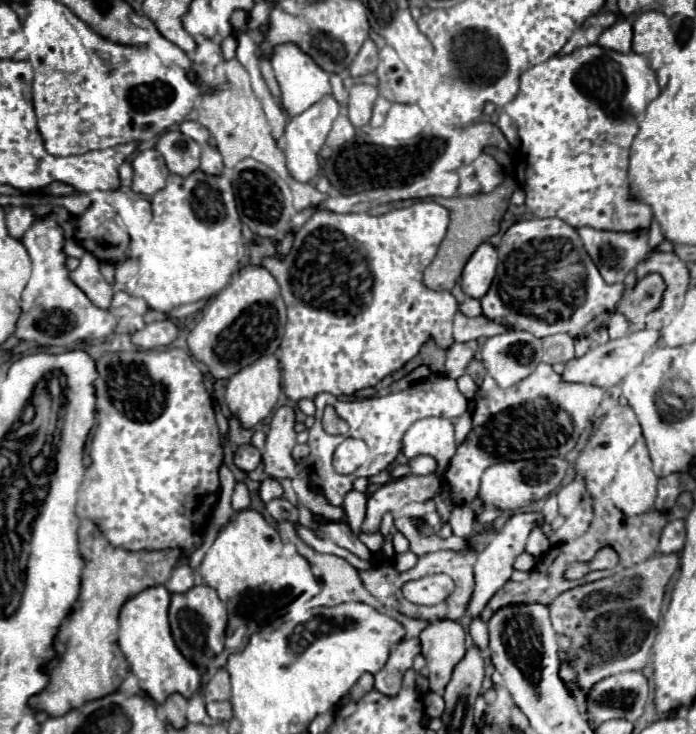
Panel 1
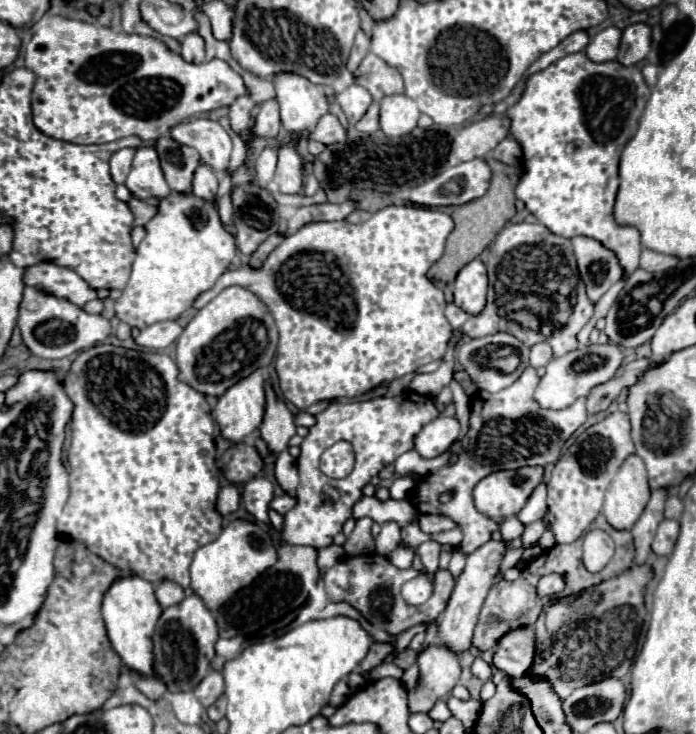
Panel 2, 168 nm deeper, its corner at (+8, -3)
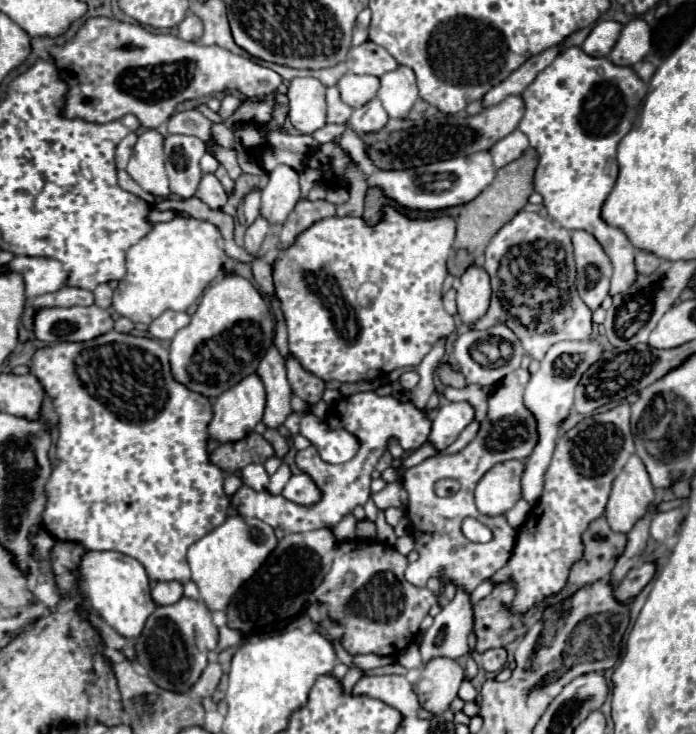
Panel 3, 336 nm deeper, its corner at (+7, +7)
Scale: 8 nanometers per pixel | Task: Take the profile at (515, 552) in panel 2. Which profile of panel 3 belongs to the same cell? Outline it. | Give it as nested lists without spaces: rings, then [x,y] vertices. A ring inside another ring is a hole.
[[[486,580],[486,582],[482,582],[472,594],[470,594],[470,604],[474,606],[478,600],[482,600],[482,598],[486,598],[488,594],[492,592],[492,584],[490,584],[490,580]]]

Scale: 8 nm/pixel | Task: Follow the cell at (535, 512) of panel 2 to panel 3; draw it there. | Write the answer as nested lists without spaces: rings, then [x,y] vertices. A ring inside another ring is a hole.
[[[584,340],[584,342],[558,342],[554,344],[544,360],[540,362],[540,370],[532,374],[526,390],[524,390],[524,404],[534,414],[538,424],[538,444],[534,446],[534,452],[524,460],[524,472],[522,472],[522,498],[528,500],[532,506],[538,502],[544,486],[544,472],[552,460],[554,444],[560,432],[562,422],[568,418],[572,410],[572,398],[574,388],[580,380],[580,376],[588,370],[590,364],[598,362],[604,348],[596,340]]]

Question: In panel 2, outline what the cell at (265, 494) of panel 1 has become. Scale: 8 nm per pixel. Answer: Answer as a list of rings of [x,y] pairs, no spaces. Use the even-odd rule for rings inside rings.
[[[253,478],[243,488],[243,504],[257,522],[267,522],[269,502],[273,500],[273,484],[267,478]]]

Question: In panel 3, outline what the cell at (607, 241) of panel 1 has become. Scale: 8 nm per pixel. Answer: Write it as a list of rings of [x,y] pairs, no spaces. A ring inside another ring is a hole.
[[[572,232],[574,260],[576,260],[576,290],[590,310],[596,310],[608,296],[612,264],[598,240],[584,232]]]

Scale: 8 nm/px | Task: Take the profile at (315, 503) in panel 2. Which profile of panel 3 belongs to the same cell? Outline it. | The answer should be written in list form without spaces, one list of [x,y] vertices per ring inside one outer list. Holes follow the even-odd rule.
[[[360,392],[350,398],[342,398],[338,404],[334,404],[328,410],[326,422],[330,428],[340,426],[348,432],[352,432],[360,440],[358,454],[344,464],[326,464],[314,446],[300,450],[296,454],[296,464],[306,474],[312,476],[312,480],[322,490],[322,500],[314,506],[298,506],[282,495],[271,495],[267,490],[256,492],[250,486],[242,486],[236,494],[232,494],[230,502],[244,518],[260,518],[272,528],[282,528],[284,532],[310,532],[316,528],[334,528],[348,512],[352,512],[358,504],[366,504],[370,498],[370,474],[380,460],[380,456],[388,448],[388,438],[396,436],[404,450],[412,452],[420,448],[430,434],[430,418],[426,412],[418,410],[412,402],[398,402],[392,396],[378,396],[374,392]]]

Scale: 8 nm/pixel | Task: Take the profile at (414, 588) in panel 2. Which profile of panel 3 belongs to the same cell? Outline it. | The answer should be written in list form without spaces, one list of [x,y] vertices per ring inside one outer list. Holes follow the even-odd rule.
[[[518,368],[510,372],[490,394],[488,398],[488,418],[480,424],[478,436],[460,452],[452,456],[440,456],[440,458],[428,458],[426,462],[412,466],[404,472],[402,486],[408,492],[408,508],[406,516],[412,522],[412,540],[414,550],[418,552],[418,560],[408,564],[406,568],[406,580],[414,586],[426,586],[430,578],[438,578],[444,582],[452,582],[466,592],[472,592],[478,584],[488,580],[496,570],[500,570],[506,560],[510,558],[510,550],[516,540],[516,530],[506,524],[504,516],[484,516],[478,512],[474,504],[474,488],[478,480],[498,462],[504,460],[524,460],[530,456],[532,448],[538,442],[536,432],[536,420],[522,404],[522,394],[526,388],[526,382],[530,378],[530,372],[524,368]],[[440,478],[452,478],[460,482],[460,490],[448,498],[440,498],[434,494],[434,482]],[[470,516],[480,520],[484,526],[488,526],[494,534],[494,538],[486,544],[470,542],[460,526],[462,520]]]

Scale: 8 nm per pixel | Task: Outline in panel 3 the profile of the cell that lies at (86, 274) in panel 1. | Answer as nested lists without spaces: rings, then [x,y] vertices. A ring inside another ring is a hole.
[[[14,256],[6,264],[6,268],[8,272],[16,272],[22,276],[28,298],[56,292],[64,288],[68,278],[68,272],[64,270],[64,266],[58,260],[50,260],[50,258]]]

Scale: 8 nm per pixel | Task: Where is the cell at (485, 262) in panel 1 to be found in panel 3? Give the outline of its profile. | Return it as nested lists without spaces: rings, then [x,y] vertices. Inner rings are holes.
[[[470,266],[464,272],[460,278],[456,304],[458,316],[468,328],[474,328],[474,324],[486,314],[490,304],[490,278],[482,268]]]

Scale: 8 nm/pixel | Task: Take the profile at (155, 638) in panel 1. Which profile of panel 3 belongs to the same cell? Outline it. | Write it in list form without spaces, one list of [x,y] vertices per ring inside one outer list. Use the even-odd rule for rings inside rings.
[[[86,550],[76,572],[78,572],[78,592],[102,616],[102,620],[122,636],[138,638],[146,618],[156,608],[156,604],[150,598],[150,580],[146,576],[144,566],[138,560],[120,552]]]

